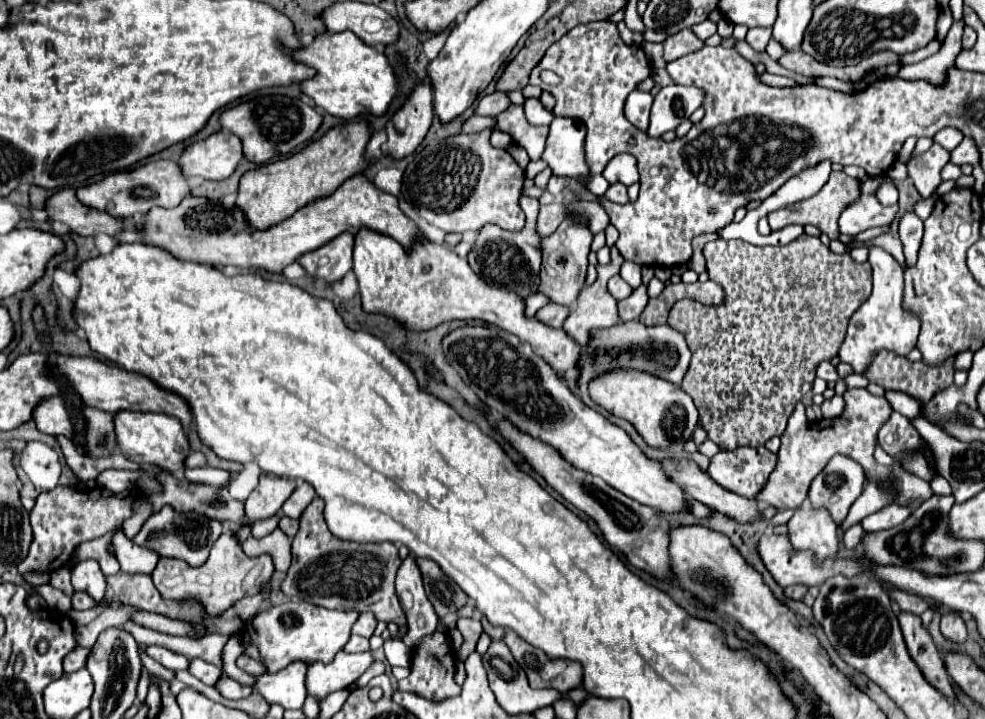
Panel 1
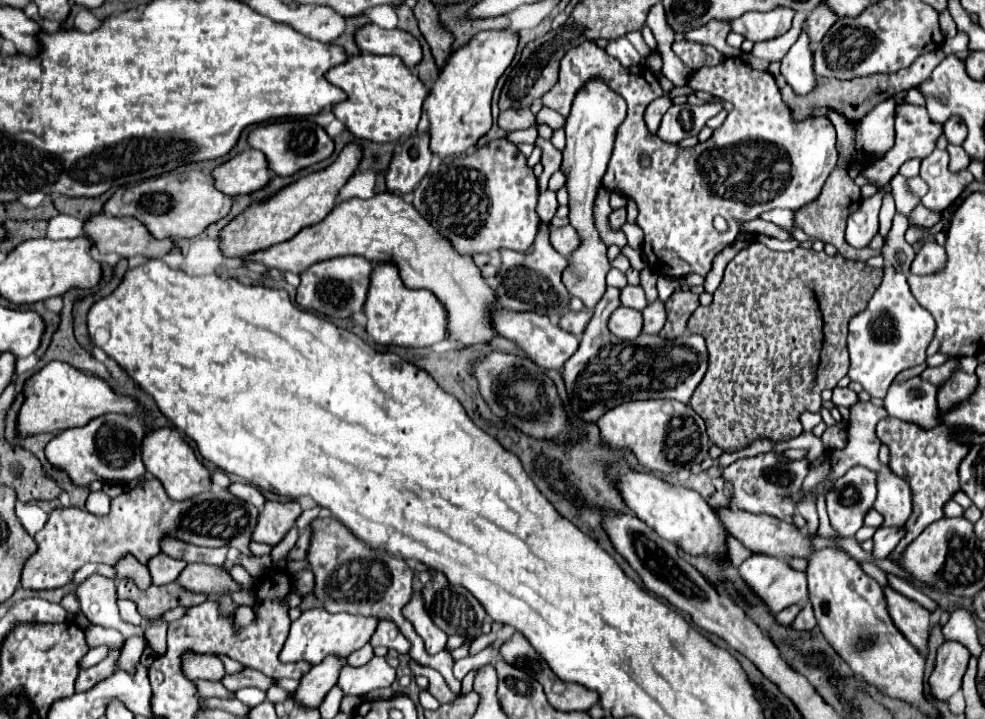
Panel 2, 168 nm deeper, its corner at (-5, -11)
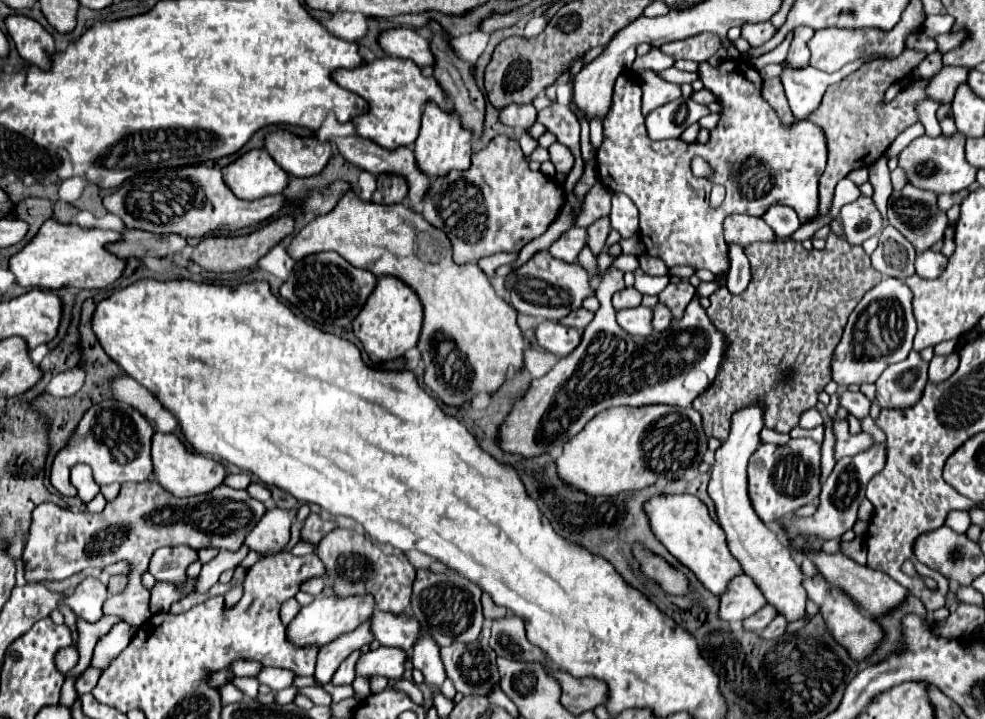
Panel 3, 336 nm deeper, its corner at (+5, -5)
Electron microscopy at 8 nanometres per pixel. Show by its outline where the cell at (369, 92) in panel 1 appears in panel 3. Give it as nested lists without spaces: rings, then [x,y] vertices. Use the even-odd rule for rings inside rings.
[[[386,56],[374,62],[366,62],[356,70],[336,70],[332,78],[338,86],[362,96],[370,104],[368,114],[358,116],[352,122],[356,124],[358,134],[362,138],[368,138],[386,150],[396,150],[398,146],[410,146],[416,140],[424,104],[436,102],[442,110],[452,112],[452,106],[448,104],[448,98],[444,90],[438,86],[436,78],[422,76],[422,70],[410,60]]]

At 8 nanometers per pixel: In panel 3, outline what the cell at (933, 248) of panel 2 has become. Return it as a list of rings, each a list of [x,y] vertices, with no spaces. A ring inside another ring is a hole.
[[[926,250],[916,258],[916,274],[922,278],[938,278],[946,268],[948,258],[942,252]]]

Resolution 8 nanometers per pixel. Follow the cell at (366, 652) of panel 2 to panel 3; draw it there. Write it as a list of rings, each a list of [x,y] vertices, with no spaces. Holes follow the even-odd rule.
[[[356,650],[340,664],[340,668],[336,670],[336,674],[332,678],[334,686],[342,686],[342,684],[352,684],[354,682],[354,678],[356,678],[356,662],[358,662],[360,655],[361,651]]]

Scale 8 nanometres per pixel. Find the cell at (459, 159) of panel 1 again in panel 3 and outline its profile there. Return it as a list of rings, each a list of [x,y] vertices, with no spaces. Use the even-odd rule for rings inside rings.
[[[496,136],[484,150],[472,156],[472,166],[466,172],[450,172],[444,178],[434,178],[432,188],[422,202],[422,216],[436,228],[440,228],[454,248],[454,262],[468,264],[478,262],[484,256],[498,252],[520,252],[530,240],[544,234],[560,214],[566,202],[564,188],[542,172],[532,172],[528,160],[520,150],[520,144],[508,136]]]

